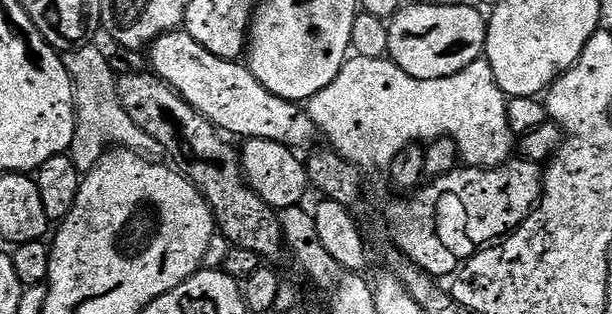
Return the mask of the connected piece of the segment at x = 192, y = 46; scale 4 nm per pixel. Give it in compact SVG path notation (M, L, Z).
M178 28L172 30L170 34L159 36L148 47L148 54L149 62L153 65L150 66L152 73L162 78L170 88L180 94L183 100L187 100L187 104L191 104L208 122L212 122L218 130L226 135L238 134L241 140L262 138L263 140L277 141L290 148L309 145L312 147L314 145L314 143L312 144L313 137L318 137L319 134L317 125L309 119L308 113L297 114L298 103L289 102L286 98L275 96L270 90L263 88L263 84L259 84L259 80L255 80L248 65L237 60L220 58L207 52L207 48L203 48L203 44L199 44L192 36L186 34L184 29Z

